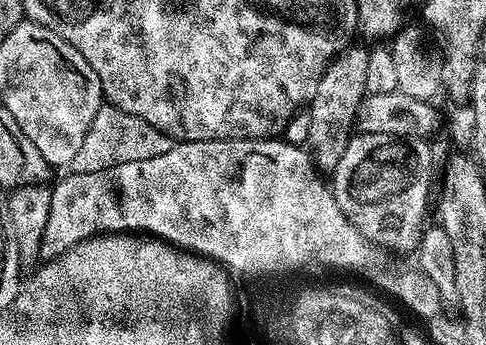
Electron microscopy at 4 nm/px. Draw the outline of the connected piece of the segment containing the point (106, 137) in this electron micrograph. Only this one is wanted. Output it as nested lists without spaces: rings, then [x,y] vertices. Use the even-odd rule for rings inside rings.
[[[105,103],[95,115],[95,119],[91,119],[91,127],[87,127],[83,144],[76,152],[75,159],[71,159],[68,168],[74,173],[107,171],[107,167],[119,167],[119,163],[155,159],[155,155],[163,155],[163,151],[167,151],[170,144],[170,137],[163,135],[161,131],[155,131],[149,123],[143,123],[143,119],[135,115],[127,115],[127,111]]]

